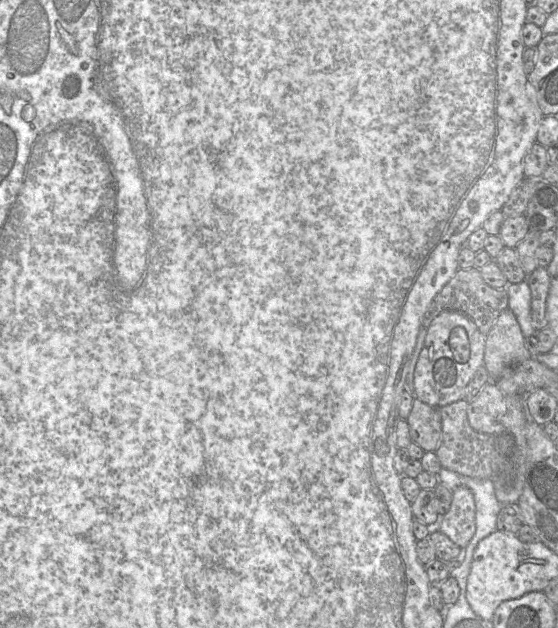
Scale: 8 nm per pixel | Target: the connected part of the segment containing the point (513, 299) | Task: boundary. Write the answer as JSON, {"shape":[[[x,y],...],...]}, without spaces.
{"shape":[[[526,280],[508,284],[508,308],[514,313],[523,335],[535,335],[536,330],[531,324],[531,290]]]}

